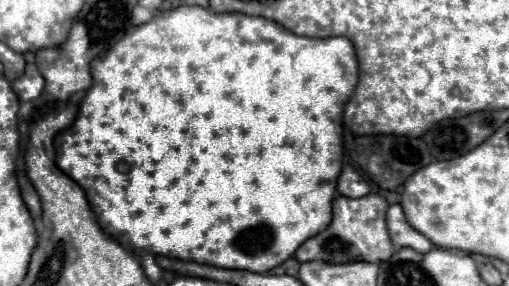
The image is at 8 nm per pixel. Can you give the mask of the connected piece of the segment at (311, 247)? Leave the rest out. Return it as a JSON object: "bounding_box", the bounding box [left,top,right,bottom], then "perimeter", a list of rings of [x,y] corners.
{"bounding_box":[296,194,394,264],"perimeter":[[[366,194],[362,198],[336,196],[332,202],[332,210],[334,210],[334,216],[330,226],[324,232],[306,240],[298,248],[296,258],[300,262],[310,262],[310,260],[322,260],[330,264],[344,264],[344,262],[356,262],[356,260],[384,262],[394,254],[394,246],[386,228],[388,202],[380,194]]]}

